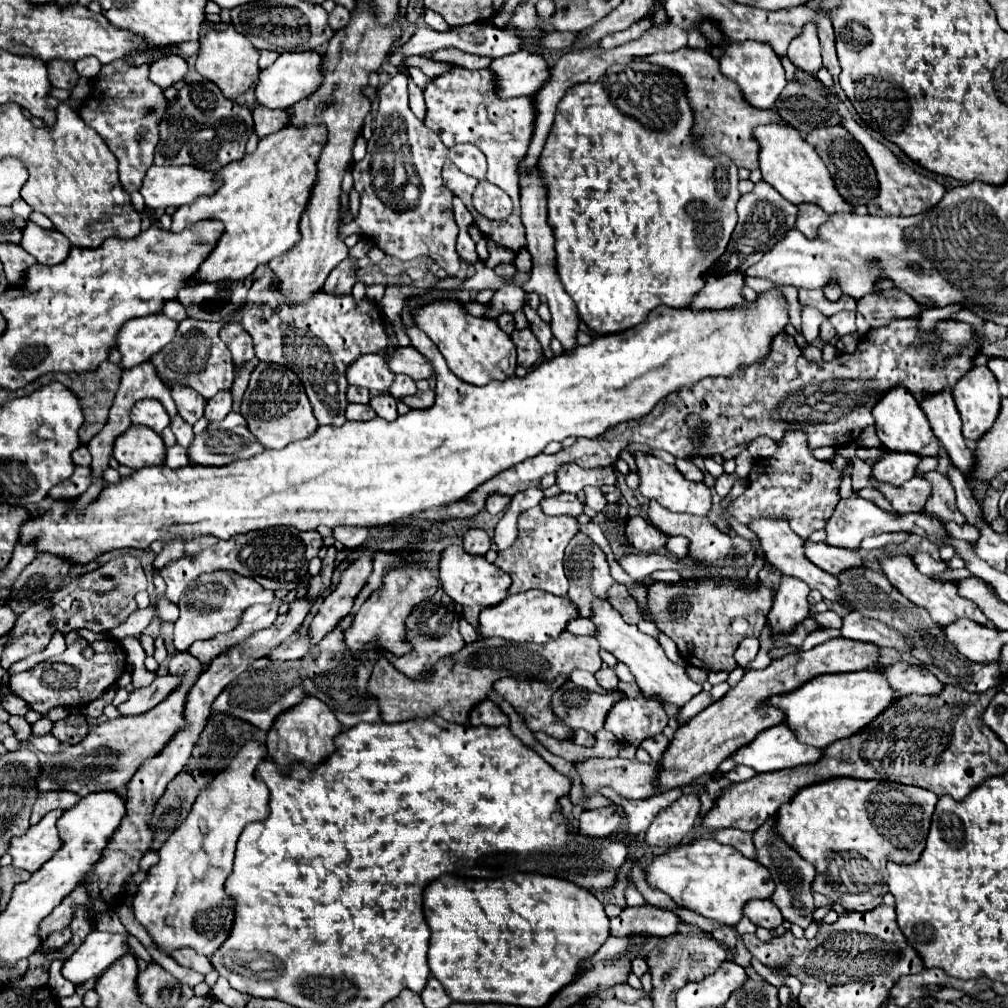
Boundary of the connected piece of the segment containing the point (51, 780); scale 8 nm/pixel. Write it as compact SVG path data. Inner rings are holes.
M175 653L173 659L169 661L169 673L179 675L183 681L167 695L163 703L159 703L151 711L135 717L117 717L105 721L97 725L81 743L65 745L63 751L57 755L43 755L41 757L43 773L37 779L37 789L39 791L69 789L79 793L81 797L95 791L123 791L125 785L135 775L135 771L145 763L145 759L159 755L165 749L165 745L181 729L187 727L185 721L187 693L201 673L201 663L187 653Z

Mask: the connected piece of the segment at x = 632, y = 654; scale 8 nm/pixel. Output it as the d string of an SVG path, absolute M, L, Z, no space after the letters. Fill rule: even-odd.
M601 597L593 599L591 613L593 613L591 621L597 627L593 637L599 641L599 647L613 653L617 657L617 661L621 661L621 663L625 663L629 667L629 671L637 679L637 685L643 691L643 695L649 695L649 697L659 695L663 701L675 703L677 707L681 707L681 703L687 703L693 695L703 691L701 685L693 683L685 675L683 667L677 667L667 659L667 655L665 655L663 647L657 643L657 639L641 633L637 629L637 625L625 623L623 617L619 615L619 611L615 611L607 599L601 599Z

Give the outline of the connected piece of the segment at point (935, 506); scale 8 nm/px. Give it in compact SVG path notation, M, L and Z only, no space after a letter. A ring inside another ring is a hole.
M929 471L927 475L923 475L923 479L929 481L931 489L933 489L931 497L925 503L925 509L943 521L955 521L957 525L963 525L965 519L963 519L963 515L959 515L959 509L955 505L955 491L953 491L947 475L943 475L939 471Z

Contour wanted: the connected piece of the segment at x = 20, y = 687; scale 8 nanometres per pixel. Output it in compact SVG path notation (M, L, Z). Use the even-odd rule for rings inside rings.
M73 631L71 647L67 649L67 655L71 655L71 661L69 663L63 661L63 665L67 665L67 667L53 667L55 663L41 663L41 667L15 673L9 681L9 689L11 689L11 693L15 693L23 701L27 701L27 705L31 709L39 711L41 715L47 715L47 711L55 705L63 705L63 707L87 705L93 699L97 699L105 689L109 689L123 673L125 653L123 653L123 647L119 647L119 645L121 645L121 641L117 641L117 639L97 639L97 641L89 643L87 639L79 637ZM87 645L91 645L95 651L95 655L91 659L83 657L83 651Z

